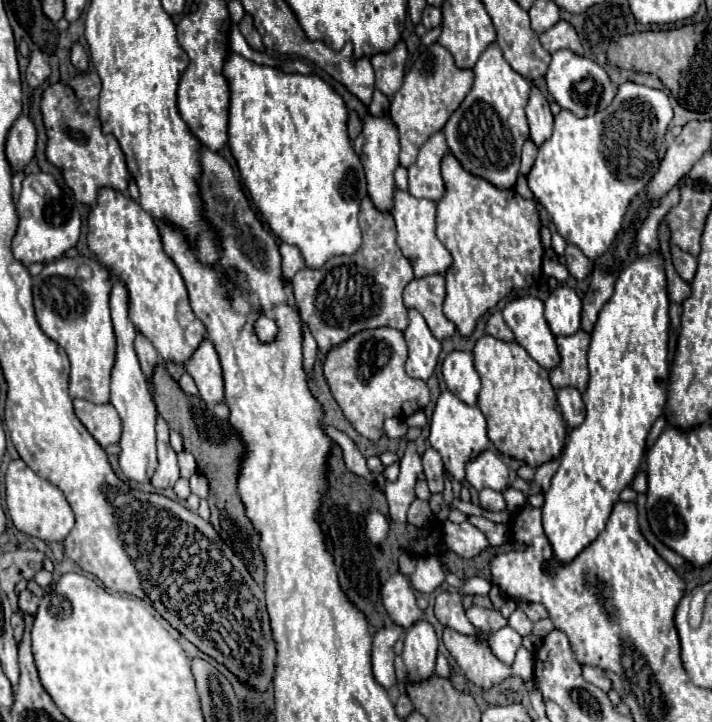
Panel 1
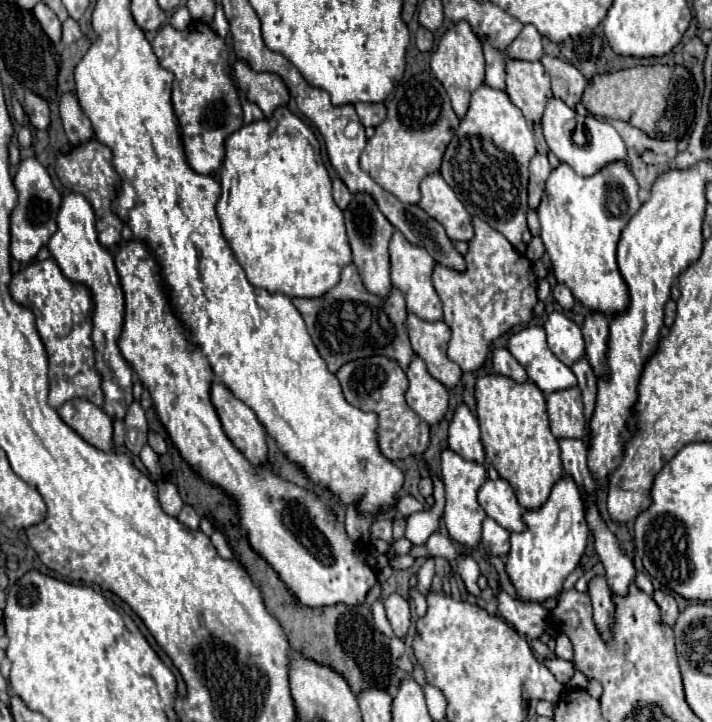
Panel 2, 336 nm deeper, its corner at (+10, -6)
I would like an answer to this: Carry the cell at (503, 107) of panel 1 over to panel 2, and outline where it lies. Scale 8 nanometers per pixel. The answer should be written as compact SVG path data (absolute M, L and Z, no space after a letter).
M482 85L472 93L470 109L462 119L458 131L454 133L440 169L444 181L462 201L466 211L490 223L490 227L494 227L496 231L500 231L510 243L514 243L518 253L526 251L526 245L522 243L522 233L526 229L526 211L528 211L528 163L534 155L536 155L534 133L526 125L522 111L510 101L510 97L504 91Z

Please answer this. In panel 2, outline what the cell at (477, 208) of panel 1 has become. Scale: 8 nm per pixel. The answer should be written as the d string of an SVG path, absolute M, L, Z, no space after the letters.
M474 217L474 239L466 253L468 271L458 273L436 265L432 273L434 289L444 305L444 323L452 331L448 343L448 357L460 365L462 371L478 371L488 357L490 345L508 329L528 323L534 317L536 305L536 275L528 257L520 255L508 239L494 231L486 221Z

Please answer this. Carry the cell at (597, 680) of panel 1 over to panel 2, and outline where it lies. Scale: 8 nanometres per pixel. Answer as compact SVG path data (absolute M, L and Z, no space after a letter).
M548 659L546 661L546 667L552 671L552 675L562 683L562 685L566 685L570 679L572 679L572 675L574 675L574 667L572 667L572 663L568 663L568 661L564 661L564 659Z

